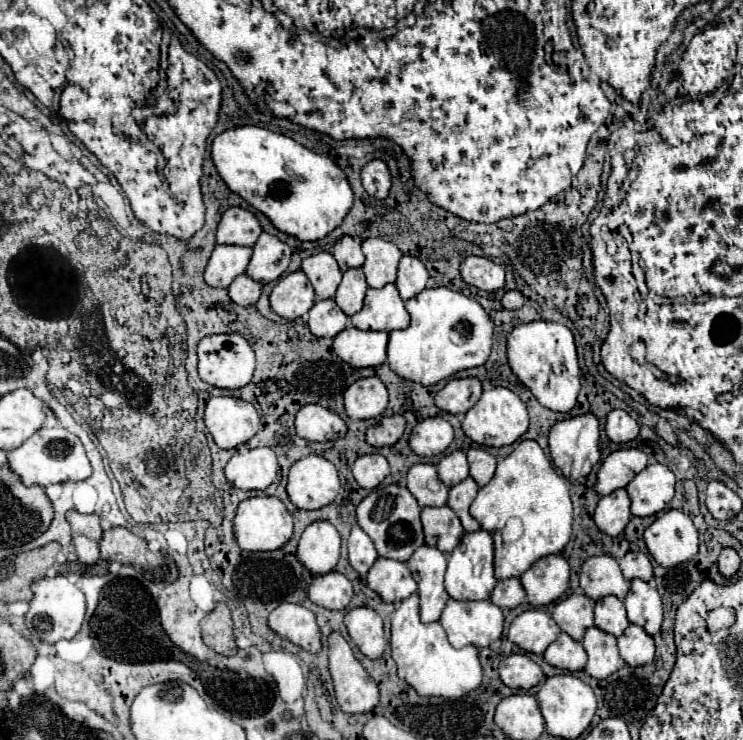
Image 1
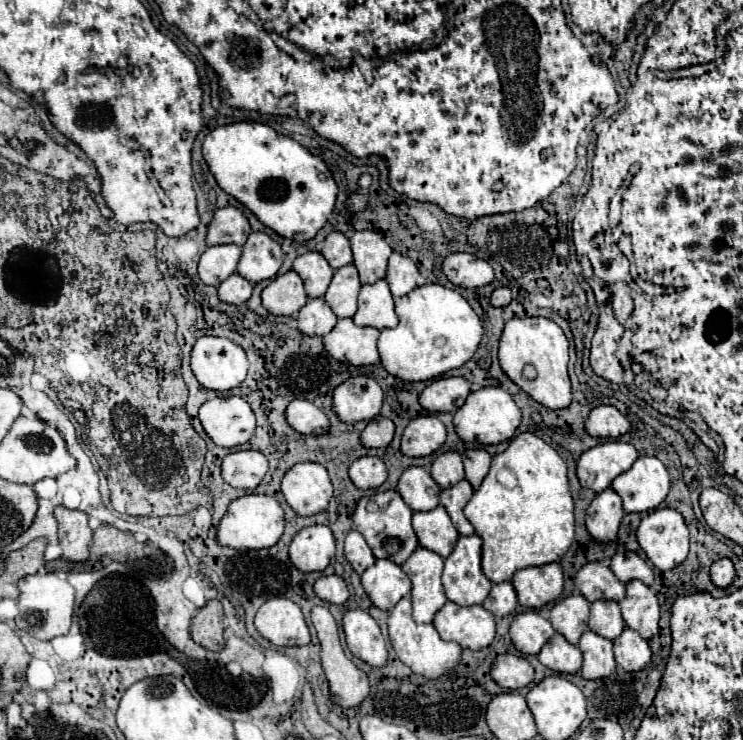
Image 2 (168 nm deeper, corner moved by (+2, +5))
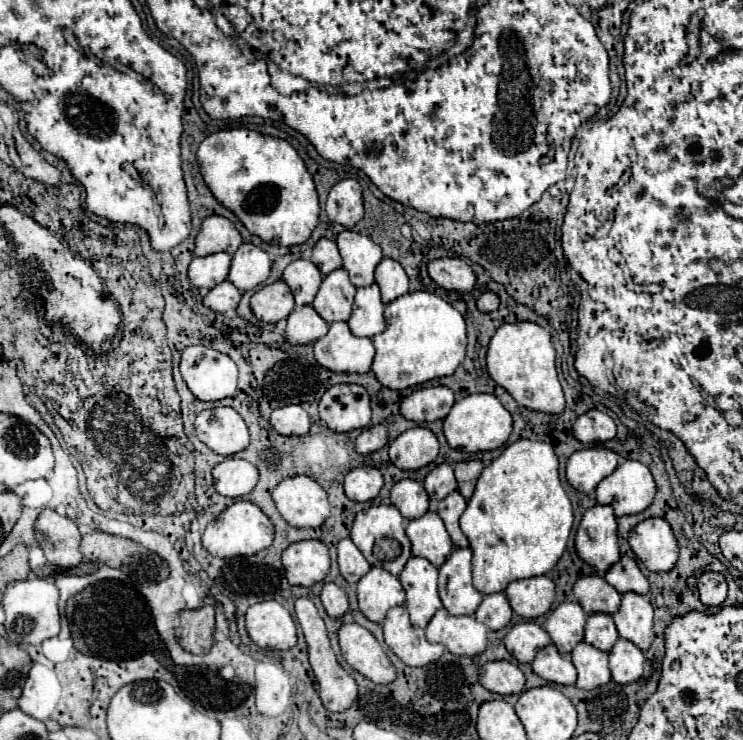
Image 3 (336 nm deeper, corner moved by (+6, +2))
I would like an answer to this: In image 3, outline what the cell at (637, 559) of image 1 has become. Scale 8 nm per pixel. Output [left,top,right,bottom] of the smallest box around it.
[605,557,649,595]

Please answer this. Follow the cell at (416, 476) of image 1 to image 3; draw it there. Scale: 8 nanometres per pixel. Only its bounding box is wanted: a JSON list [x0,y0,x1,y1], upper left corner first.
[391,479,429,519]

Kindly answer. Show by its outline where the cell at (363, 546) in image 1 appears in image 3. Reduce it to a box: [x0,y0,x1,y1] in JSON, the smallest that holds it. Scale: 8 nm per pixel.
[337,537,371,583]

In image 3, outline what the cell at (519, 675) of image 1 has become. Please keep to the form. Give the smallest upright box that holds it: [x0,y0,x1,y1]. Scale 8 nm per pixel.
[479,661,525,695]

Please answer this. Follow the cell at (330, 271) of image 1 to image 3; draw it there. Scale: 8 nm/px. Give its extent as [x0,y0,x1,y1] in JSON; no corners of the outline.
[283,259,323,305]

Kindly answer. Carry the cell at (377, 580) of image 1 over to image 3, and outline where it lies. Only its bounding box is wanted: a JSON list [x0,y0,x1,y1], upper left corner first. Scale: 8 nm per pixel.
[357,567,405,623]

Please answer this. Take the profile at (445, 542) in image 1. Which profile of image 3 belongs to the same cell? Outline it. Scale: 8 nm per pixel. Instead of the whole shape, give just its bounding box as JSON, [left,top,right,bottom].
[407,511,453,567]

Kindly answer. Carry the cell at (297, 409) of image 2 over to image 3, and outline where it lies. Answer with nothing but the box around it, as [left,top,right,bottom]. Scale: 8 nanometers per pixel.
[271,405,311,435]

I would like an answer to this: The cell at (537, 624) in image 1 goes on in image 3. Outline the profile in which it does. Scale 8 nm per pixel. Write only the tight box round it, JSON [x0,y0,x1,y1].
[505,621,551,663]

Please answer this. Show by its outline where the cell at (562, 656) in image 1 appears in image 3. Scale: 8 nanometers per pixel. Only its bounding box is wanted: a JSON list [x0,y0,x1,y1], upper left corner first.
[533,645,577,685]

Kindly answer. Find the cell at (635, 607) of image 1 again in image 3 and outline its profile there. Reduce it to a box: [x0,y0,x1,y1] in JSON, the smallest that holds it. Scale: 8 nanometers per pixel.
[613,593,653,651]

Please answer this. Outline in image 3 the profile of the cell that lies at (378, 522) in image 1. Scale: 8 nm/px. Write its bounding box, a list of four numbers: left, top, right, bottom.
[351,505,411,575]

